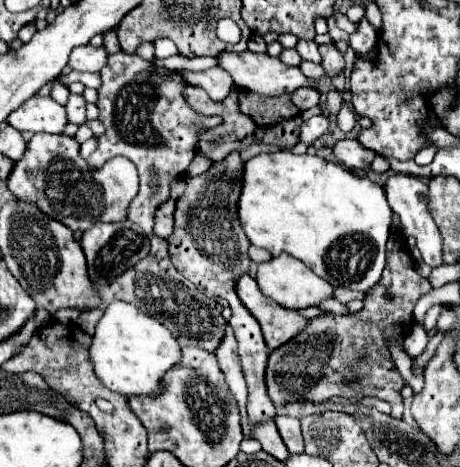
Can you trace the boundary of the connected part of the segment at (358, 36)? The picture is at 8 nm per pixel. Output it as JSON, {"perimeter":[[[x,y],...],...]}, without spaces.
{"perimeter":[[[363,18],[361,22],[357,22],[357,30],[351,34],[349,44],[355,50],[355,54],[361,56],[361,58],[375,56],[375,50],[369,50],[369,48],[377,46],[377,32],[375,32],[373,26],[369,26],[367,18]]]}

